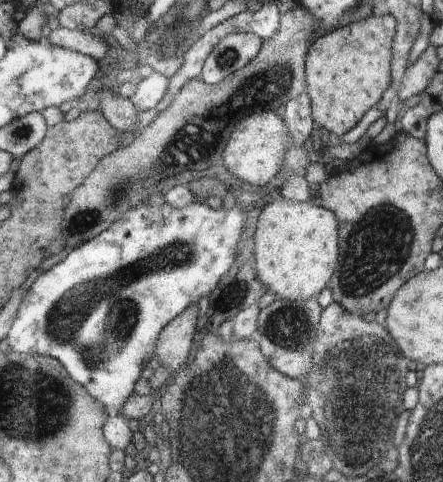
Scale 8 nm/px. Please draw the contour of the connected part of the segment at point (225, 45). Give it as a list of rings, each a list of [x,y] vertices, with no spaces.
[[[230,33],[219,41],[214,49],[211,49],[210,55],[203,63],[200,79],[208,85],[222,81],[227,75],[243,69],[246,64],[254,61],[260,55],[260,48],[263,46],[264,41],[260,37],[256,37],[254,33]]]

